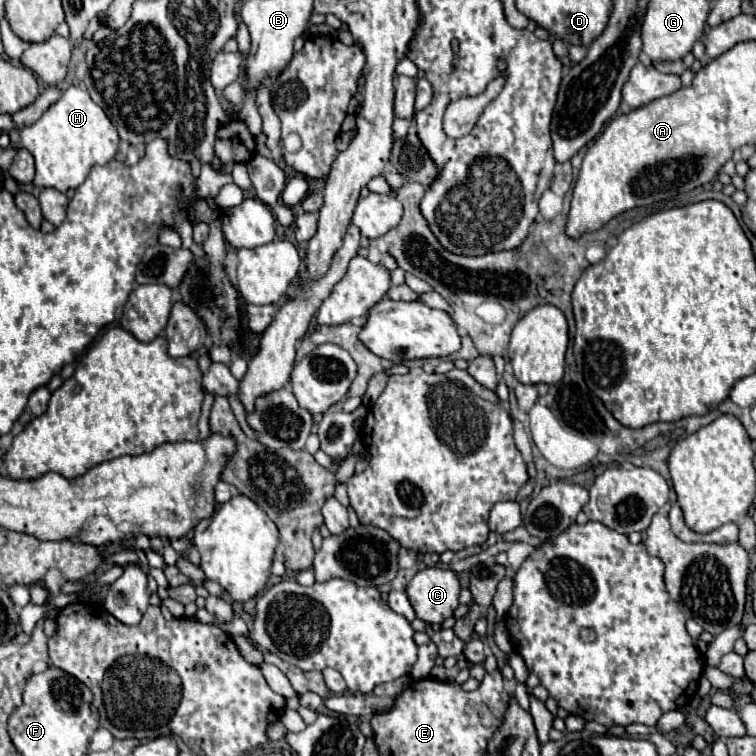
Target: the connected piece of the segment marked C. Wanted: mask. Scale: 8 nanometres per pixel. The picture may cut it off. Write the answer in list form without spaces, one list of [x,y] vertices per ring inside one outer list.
[[[424,568],[406,586],[416,616],[428,624],[440,624],[458,608],[460,582],[448,568]]]

